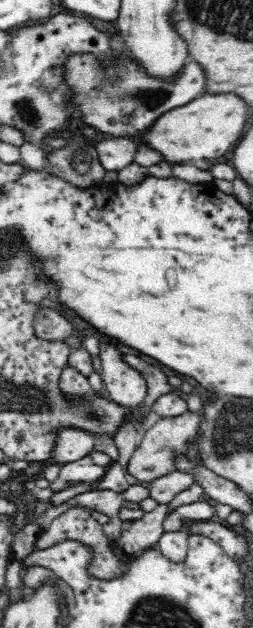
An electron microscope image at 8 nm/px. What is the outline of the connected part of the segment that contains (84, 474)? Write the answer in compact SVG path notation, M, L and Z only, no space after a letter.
M88 455L76 462L63 464L58 477L54 482L49 484L48 488L54 494L80 483L93 483L94 481L100 480L106 471L107 467L94 464L94 461Z

